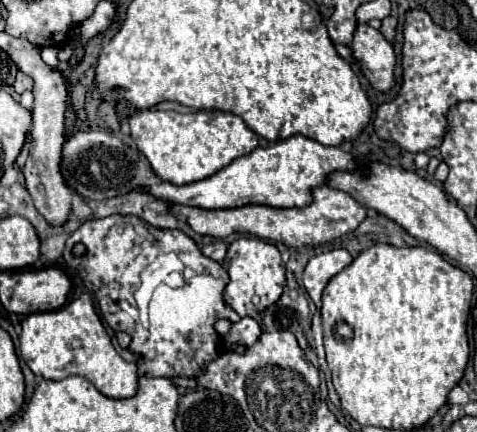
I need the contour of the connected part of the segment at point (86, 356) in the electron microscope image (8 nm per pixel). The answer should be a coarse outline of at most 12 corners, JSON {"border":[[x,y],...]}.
{"border":[[90,294],[27,315],[20,356],[36,376],[78,374],[110,398],[138,390]]}

